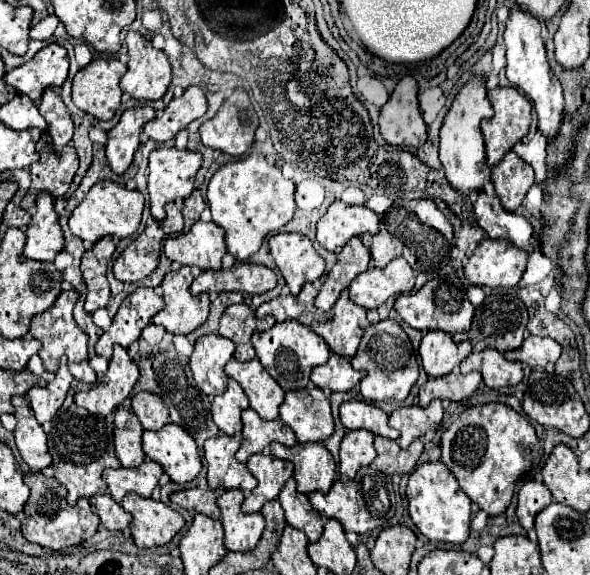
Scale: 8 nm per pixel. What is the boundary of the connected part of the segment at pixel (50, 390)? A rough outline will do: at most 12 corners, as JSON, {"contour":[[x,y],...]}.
{"contour":[[67,358],[60,359],[56,378],[46,388],[28,390],[40,424],[54,418],[74,377]]}

